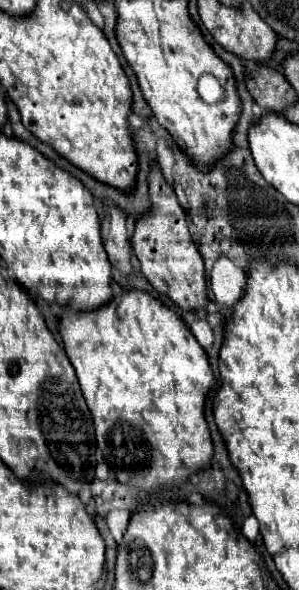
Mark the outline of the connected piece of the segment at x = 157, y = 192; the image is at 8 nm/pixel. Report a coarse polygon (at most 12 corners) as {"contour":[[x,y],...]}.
{"contour":[[153,161],[131,249],[181,309],[207,305],[187,213]]}

